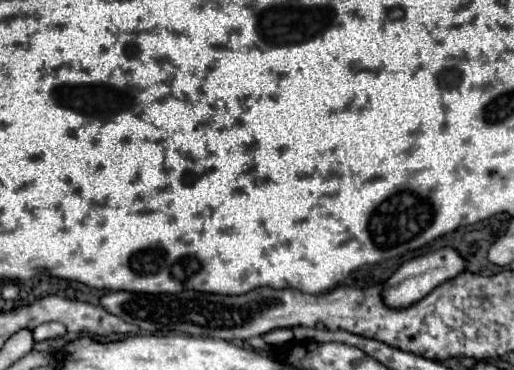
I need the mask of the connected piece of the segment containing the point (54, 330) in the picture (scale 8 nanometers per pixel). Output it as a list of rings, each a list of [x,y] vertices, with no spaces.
[[[43,323],[33,331],[33,339],[39,343],[39,341],[45,341],[45,339],[63,337],[65,333],[67,333],[67,329],[65,329],[63,323]]]

